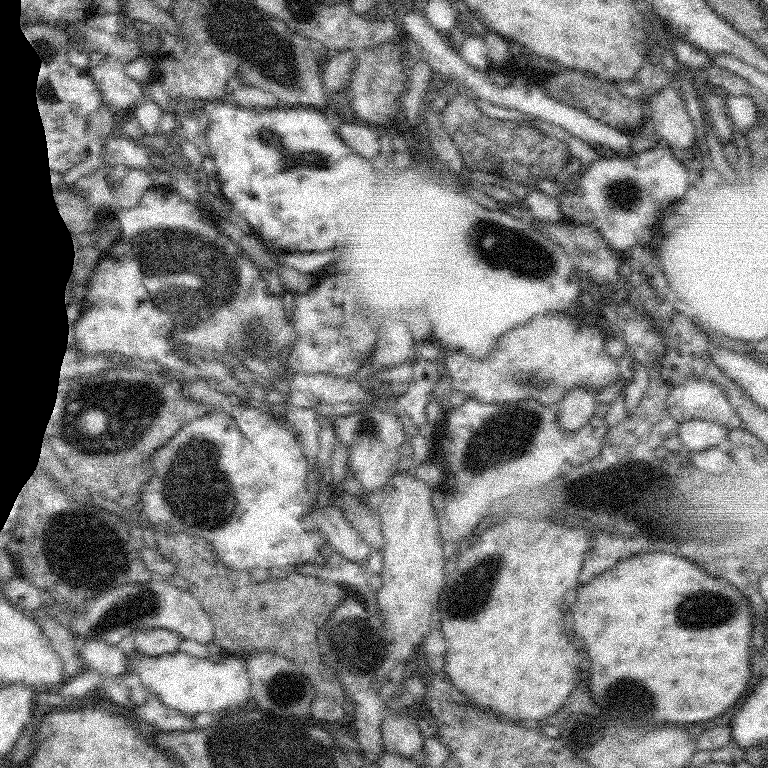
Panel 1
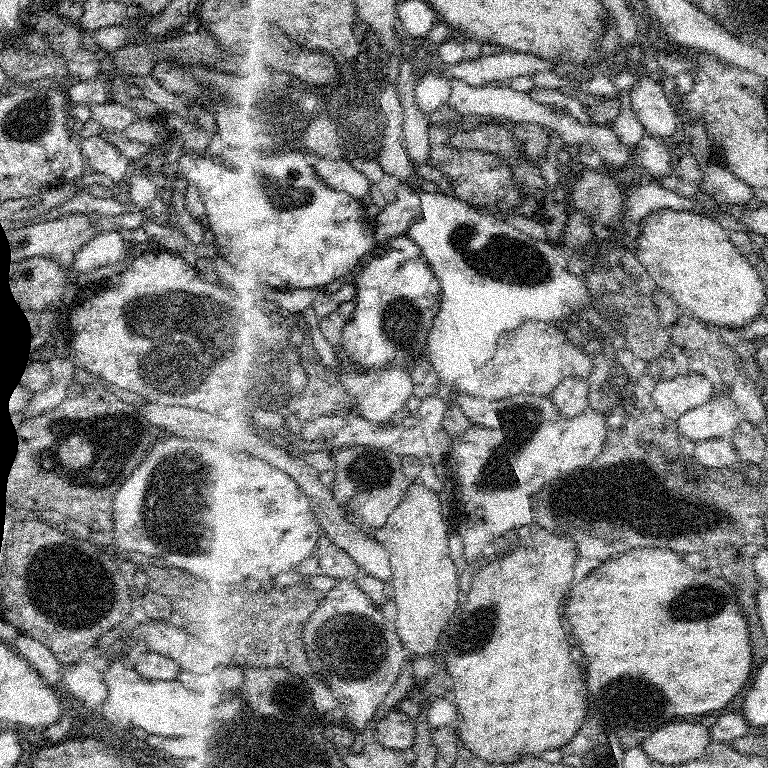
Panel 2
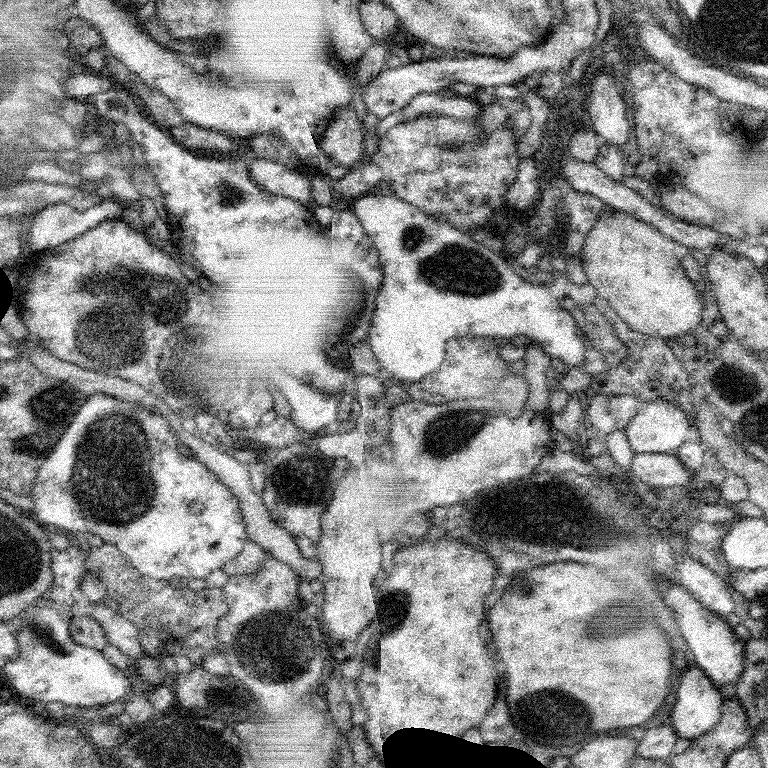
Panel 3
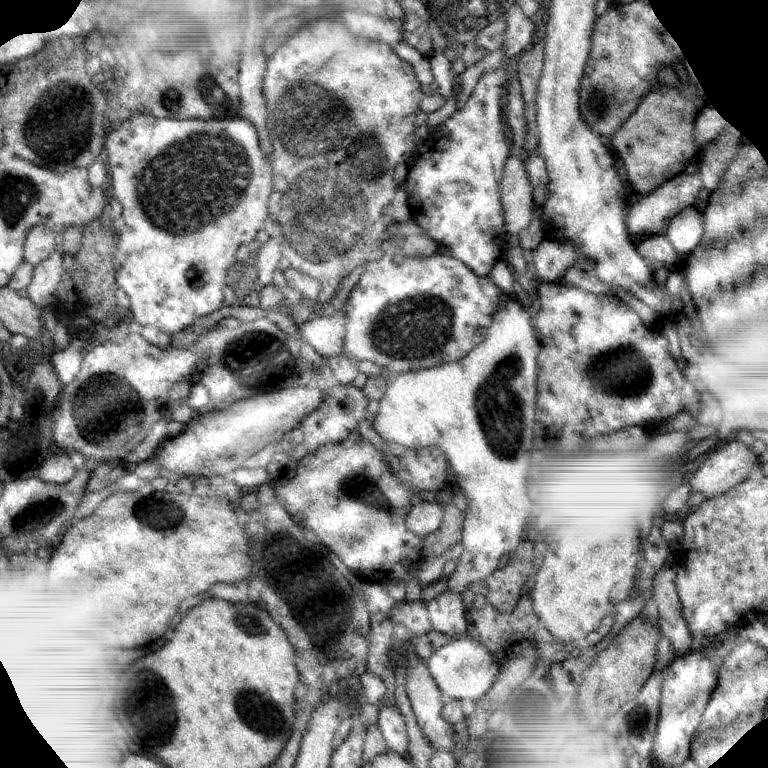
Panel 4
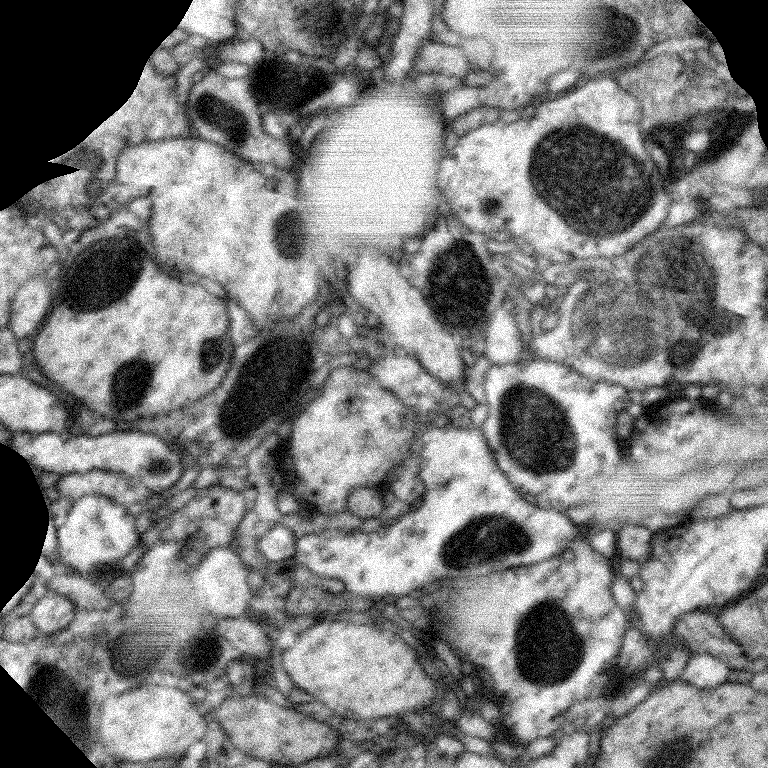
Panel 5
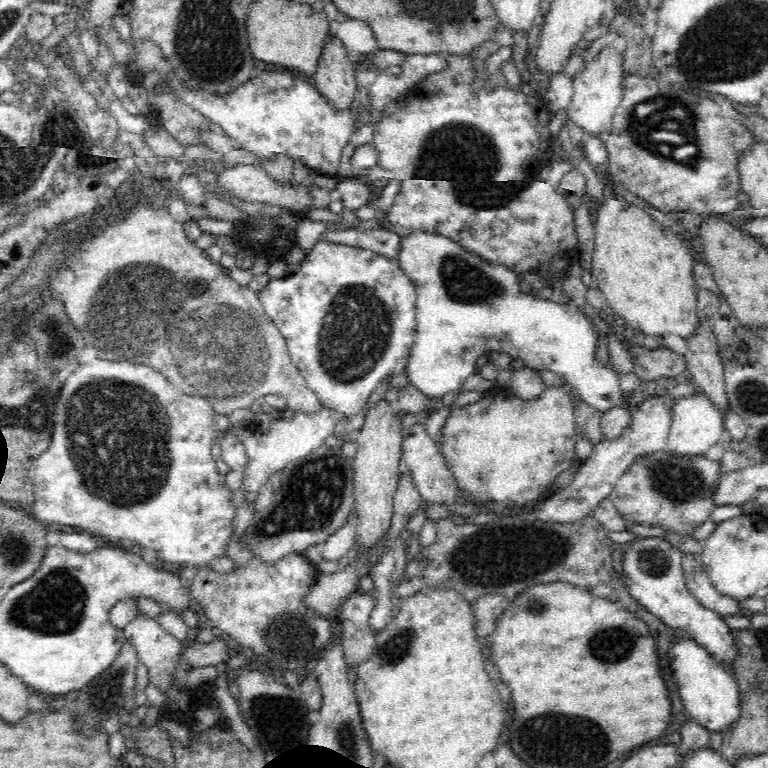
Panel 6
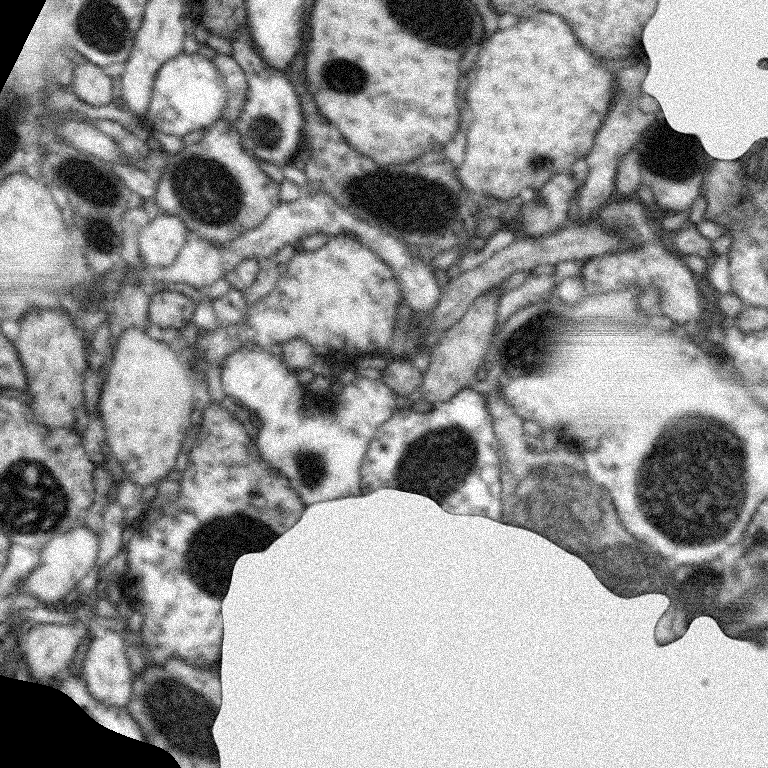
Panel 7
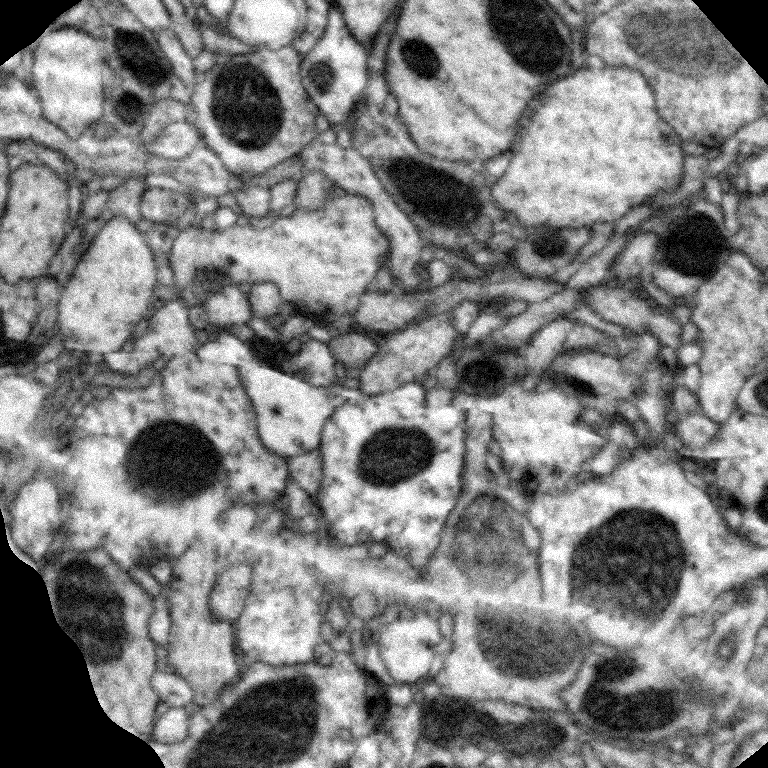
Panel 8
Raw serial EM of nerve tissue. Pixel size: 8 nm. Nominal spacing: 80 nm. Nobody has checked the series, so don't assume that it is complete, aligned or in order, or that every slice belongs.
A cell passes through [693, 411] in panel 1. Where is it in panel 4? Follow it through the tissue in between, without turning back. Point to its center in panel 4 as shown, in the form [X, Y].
[444, 612]

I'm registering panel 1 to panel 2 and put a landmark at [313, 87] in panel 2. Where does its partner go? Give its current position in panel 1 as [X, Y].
[326, 51]

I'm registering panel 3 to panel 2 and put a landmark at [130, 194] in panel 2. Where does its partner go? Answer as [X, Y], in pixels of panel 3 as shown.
[81, 163]

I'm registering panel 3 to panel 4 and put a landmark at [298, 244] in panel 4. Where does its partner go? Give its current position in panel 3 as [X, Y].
[214, 402]

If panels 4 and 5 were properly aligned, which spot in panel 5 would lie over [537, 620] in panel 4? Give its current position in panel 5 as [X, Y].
[288, 634]

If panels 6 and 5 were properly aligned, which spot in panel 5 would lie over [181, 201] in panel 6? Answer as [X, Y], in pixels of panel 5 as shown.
[752, 404]

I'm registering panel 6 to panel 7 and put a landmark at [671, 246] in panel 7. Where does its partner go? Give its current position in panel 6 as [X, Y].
[237, 638]

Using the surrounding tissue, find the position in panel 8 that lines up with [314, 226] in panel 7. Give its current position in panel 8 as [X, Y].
[332, 180]

